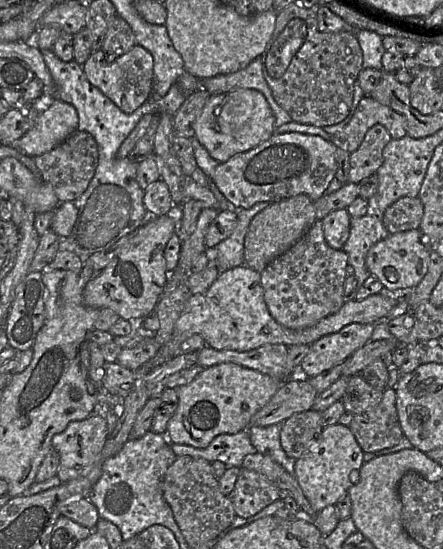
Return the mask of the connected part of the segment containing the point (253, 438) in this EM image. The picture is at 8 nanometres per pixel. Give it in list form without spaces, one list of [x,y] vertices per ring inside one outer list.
[[[283,422],[265,427],[252,426],[249,428],[250,441],[258,453],[270,456],[288,473],[294,475],[296,460],[288,457],[281,446],[282,427]]]

